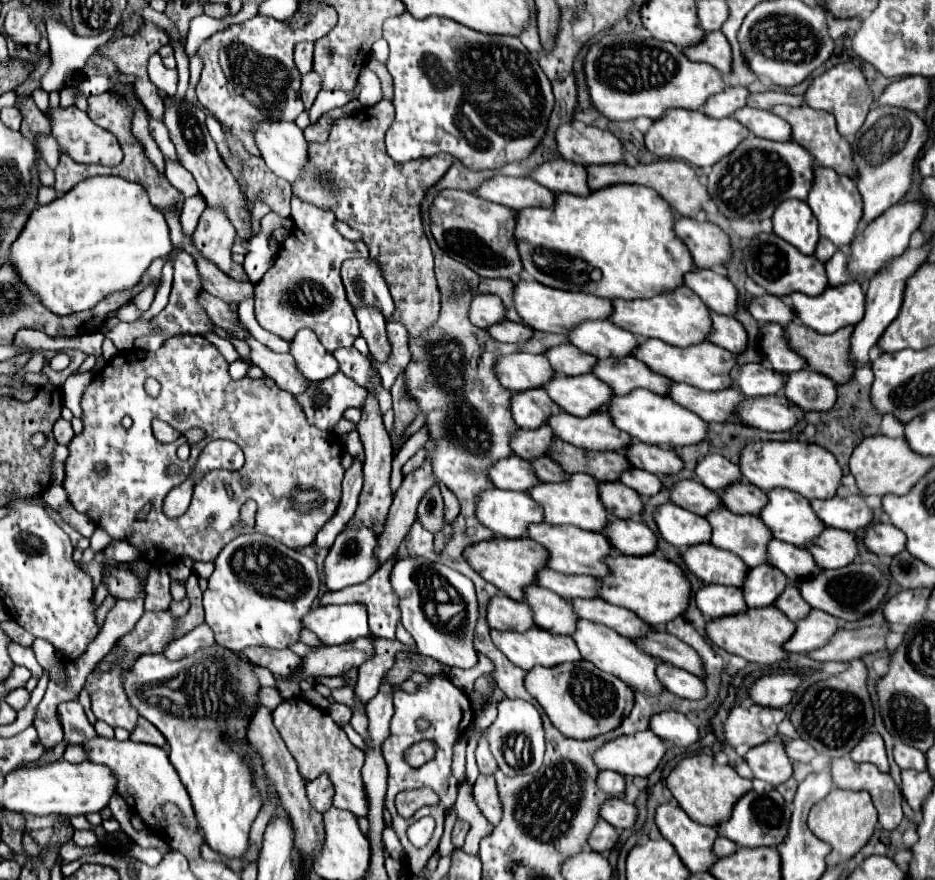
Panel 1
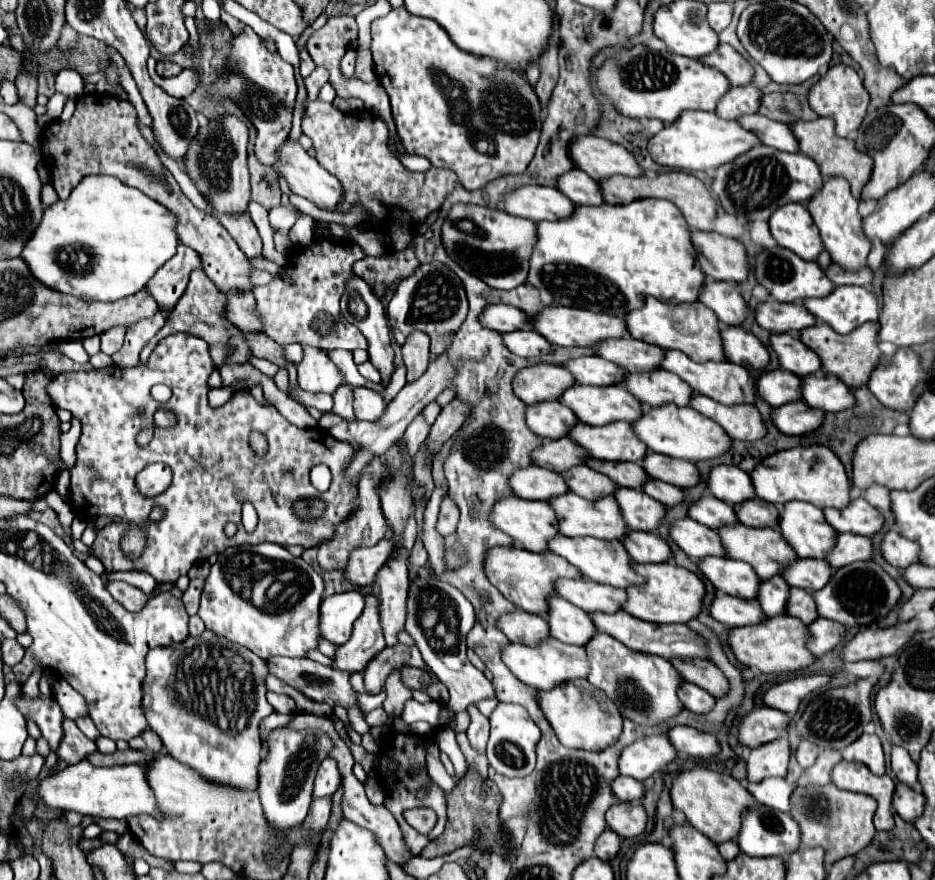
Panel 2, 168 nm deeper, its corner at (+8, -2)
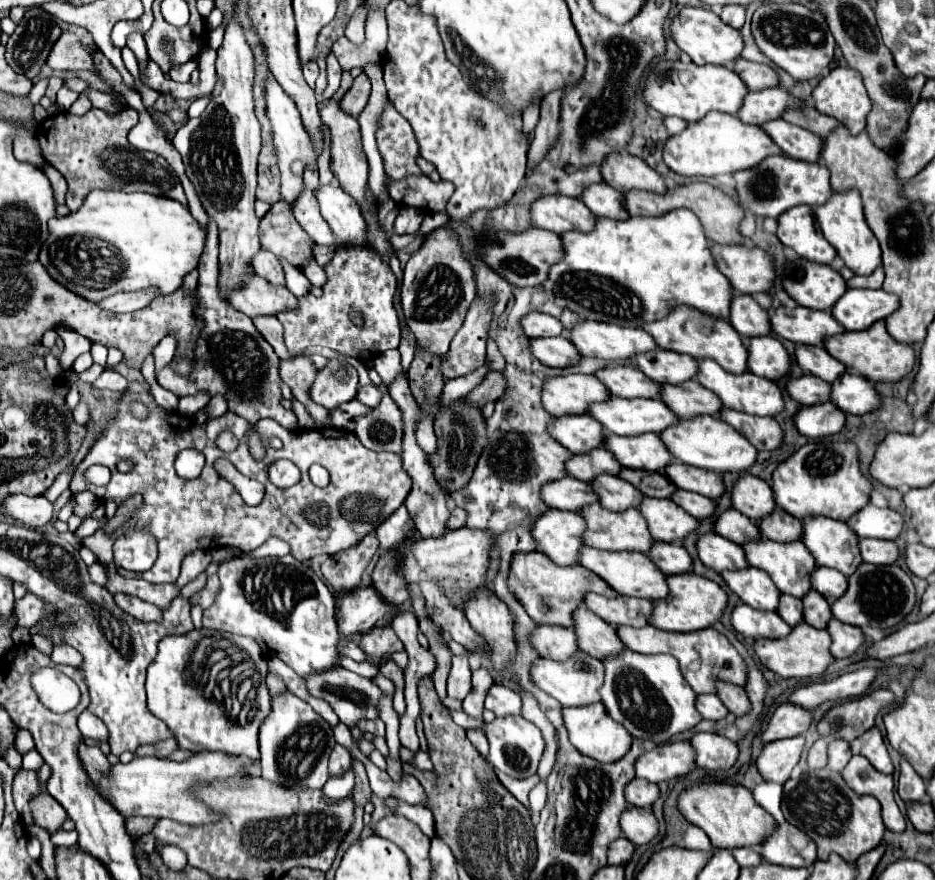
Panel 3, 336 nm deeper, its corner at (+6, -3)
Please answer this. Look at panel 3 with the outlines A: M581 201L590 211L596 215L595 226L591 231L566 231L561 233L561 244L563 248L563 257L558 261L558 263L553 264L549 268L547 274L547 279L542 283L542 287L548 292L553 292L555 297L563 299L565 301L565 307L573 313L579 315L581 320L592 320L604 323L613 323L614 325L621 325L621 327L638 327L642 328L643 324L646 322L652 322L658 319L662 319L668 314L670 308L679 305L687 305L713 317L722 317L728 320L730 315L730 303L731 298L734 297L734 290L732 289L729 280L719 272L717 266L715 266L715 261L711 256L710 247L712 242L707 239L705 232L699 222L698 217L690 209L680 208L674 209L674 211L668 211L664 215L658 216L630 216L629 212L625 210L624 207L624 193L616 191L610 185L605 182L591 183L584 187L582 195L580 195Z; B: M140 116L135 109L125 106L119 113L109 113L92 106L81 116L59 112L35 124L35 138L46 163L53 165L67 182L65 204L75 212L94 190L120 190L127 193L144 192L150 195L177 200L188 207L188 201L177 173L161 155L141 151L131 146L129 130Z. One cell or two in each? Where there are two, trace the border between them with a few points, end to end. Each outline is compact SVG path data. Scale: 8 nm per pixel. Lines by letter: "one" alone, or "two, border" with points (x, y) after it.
A: two, border (596, 216), (609, 216), (615, 219), (623, 219), (630, 216)
B: one

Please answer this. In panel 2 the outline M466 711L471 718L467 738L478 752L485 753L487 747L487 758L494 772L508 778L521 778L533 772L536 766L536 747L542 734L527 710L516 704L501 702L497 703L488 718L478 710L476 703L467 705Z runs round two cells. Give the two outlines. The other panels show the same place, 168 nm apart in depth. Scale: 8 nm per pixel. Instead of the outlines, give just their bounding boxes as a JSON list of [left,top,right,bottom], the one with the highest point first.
[[487,703,541,778],[466,703,490,753]]

